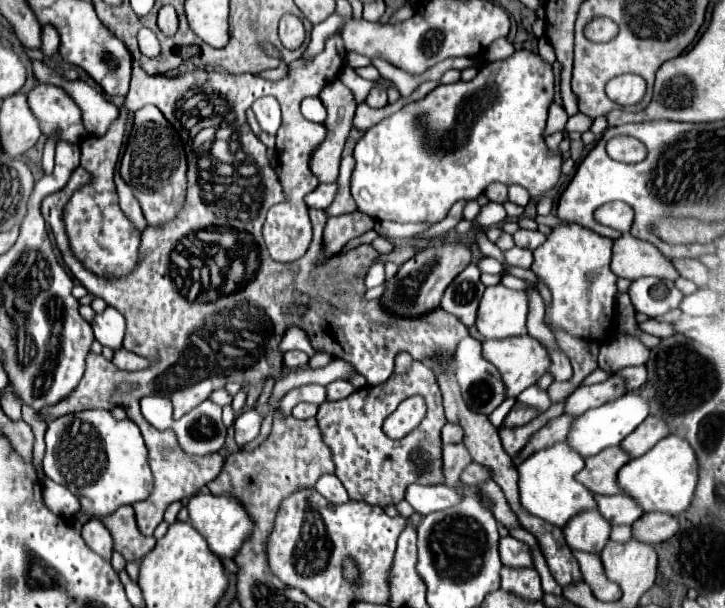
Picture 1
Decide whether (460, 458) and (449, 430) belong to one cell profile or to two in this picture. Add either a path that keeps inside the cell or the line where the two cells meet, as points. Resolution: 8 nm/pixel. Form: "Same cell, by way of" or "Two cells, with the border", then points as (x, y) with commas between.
Two cells, with the border (443, 444), (462, 443), (463, 441)

